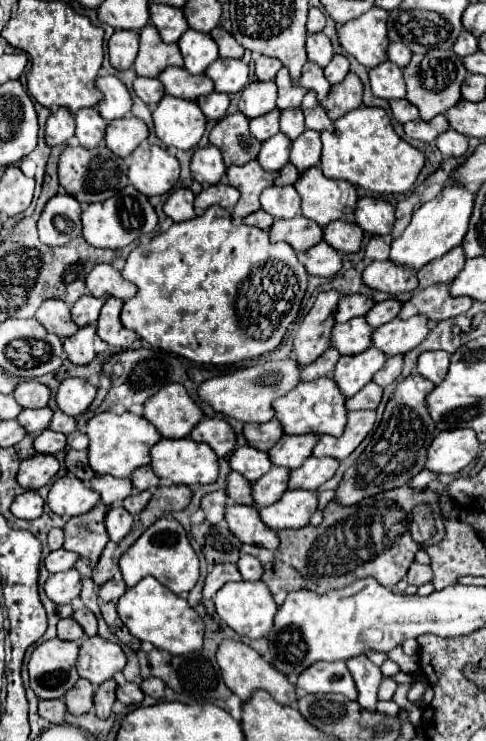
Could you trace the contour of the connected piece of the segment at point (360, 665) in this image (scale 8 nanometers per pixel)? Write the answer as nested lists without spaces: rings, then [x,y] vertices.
[[[356,656],[346,662],[348,670],[356,682],[358,688],[358,704],[362,708],[368,708],[370,712],[376,710],[376,692],[382,680],[382,672],[378,666],[374,666],[366,656]]]

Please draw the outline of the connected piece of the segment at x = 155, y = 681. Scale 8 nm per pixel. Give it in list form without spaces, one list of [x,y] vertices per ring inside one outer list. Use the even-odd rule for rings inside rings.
[[[146,678],[146,680],[142,680],[140,688],[142,688],[144,694],[148,694],[148,696],[152,696],[152,698],[156,698],[156,700],[162,700],[162,698],[164,698],[164,688],[166,688],[166,684],[164,684],[160,678]]]

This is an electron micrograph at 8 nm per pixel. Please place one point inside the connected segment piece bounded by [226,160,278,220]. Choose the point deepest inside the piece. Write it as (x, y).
(250, 179)

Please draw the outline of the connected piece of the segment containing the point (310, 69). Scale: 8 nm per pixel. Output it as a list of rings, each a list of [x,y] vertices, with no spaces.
[[[306,62],[304,68],[302,68],[302,78],[298,80],[300,86],[308,88],[308,90],[314,90],[318,94],[318,100],[324,100],[328,90],[330,90],[330,84],[328,80],[324,78],[322,74],[322,68],[314,62]]]

